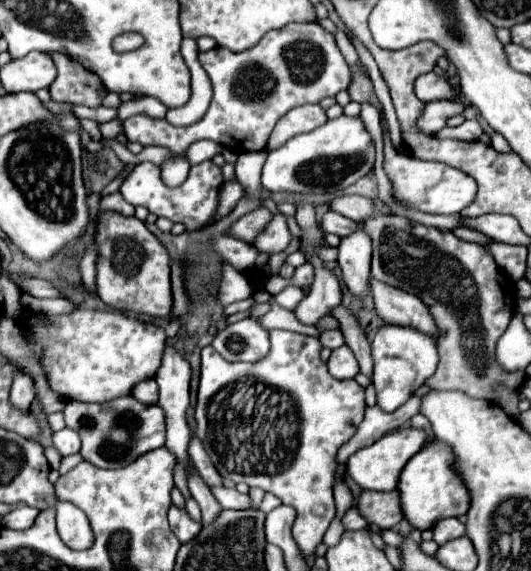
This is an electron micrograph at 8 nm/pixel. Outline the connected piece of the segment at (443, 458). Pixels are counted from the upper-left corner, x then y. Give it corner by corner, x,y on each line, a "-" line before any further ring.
434,440
432,444
424,446
400,472
398,480
400,492
400,508
402,516
412,524
416,530
432,528
440,518
448,516
462,516
468,510
468,490
452,470
452,452
446,444

